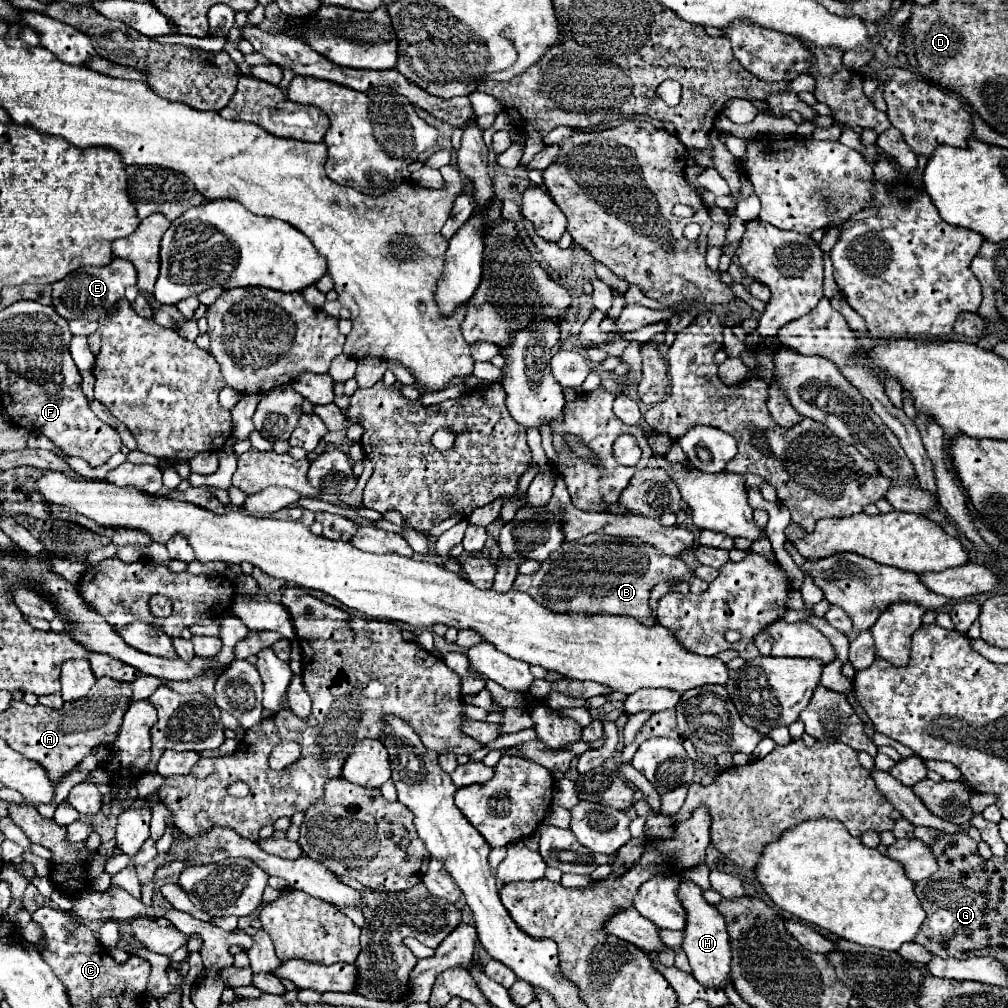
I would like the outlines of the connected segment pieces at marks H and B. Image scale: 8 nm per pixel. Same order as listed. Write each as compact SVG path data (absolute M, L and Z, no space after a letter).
M682 880L678 886L678 898L686 910L686 926L684 926L684 940L682 940L682 950L686 952L692 974L694 978L708 986L708 988L722 988L726 982L730 982L730 942L728 942L728 932L726 932L726 920L720 916L716 906L708 904L704 900L704 892L700 886L696 886L690 880Z
M588 534L580 540L572 540L572 544L564 542L556 552L552 552L542 564L540 570L534 574L518 574L514 580L514 586L524 586L524 590L536 600L546 604L550 610L556 612L610 612L610 614L626 614L636 618L644 626L654 626L656 618L648 604L650 590L664 580L686 580L690 584L690 592L704 592L708 588L708 582L694 576L694 572L680 560L666 556L652 548L650 544L644 544L636 538L614 538L606 534Z

